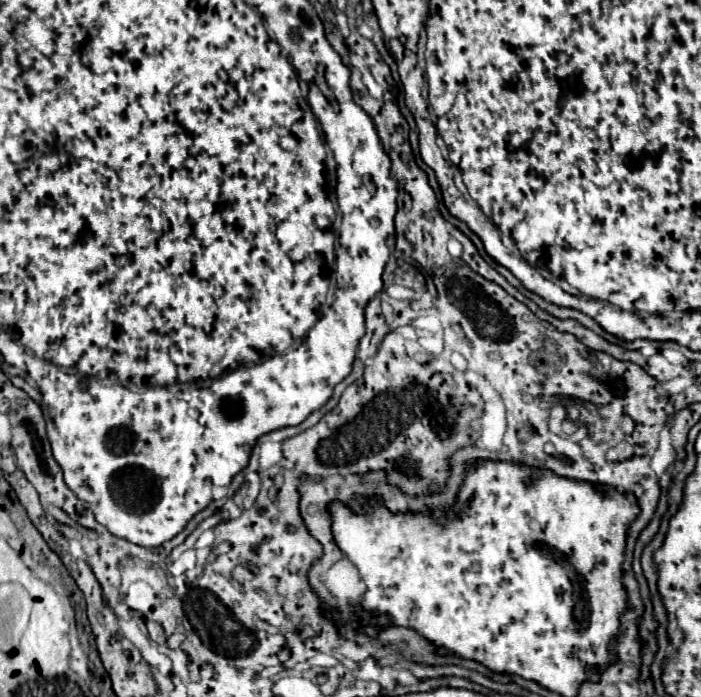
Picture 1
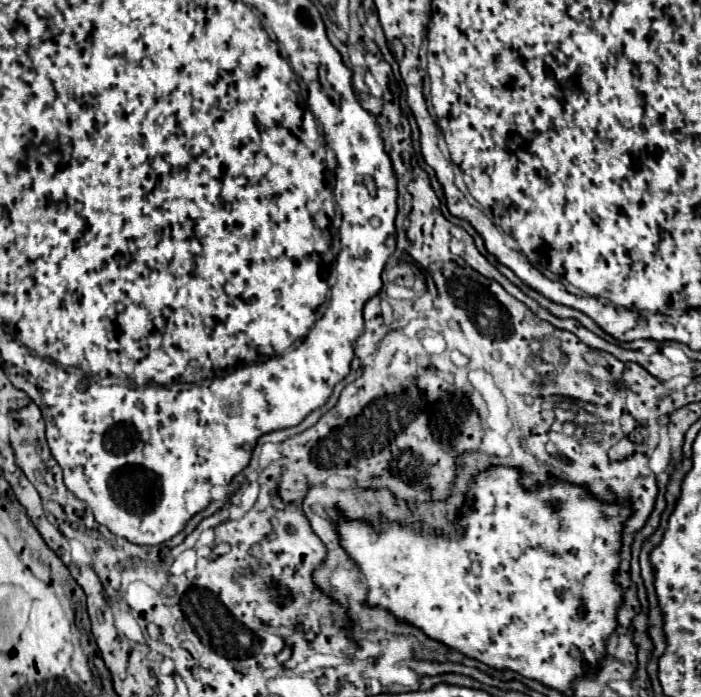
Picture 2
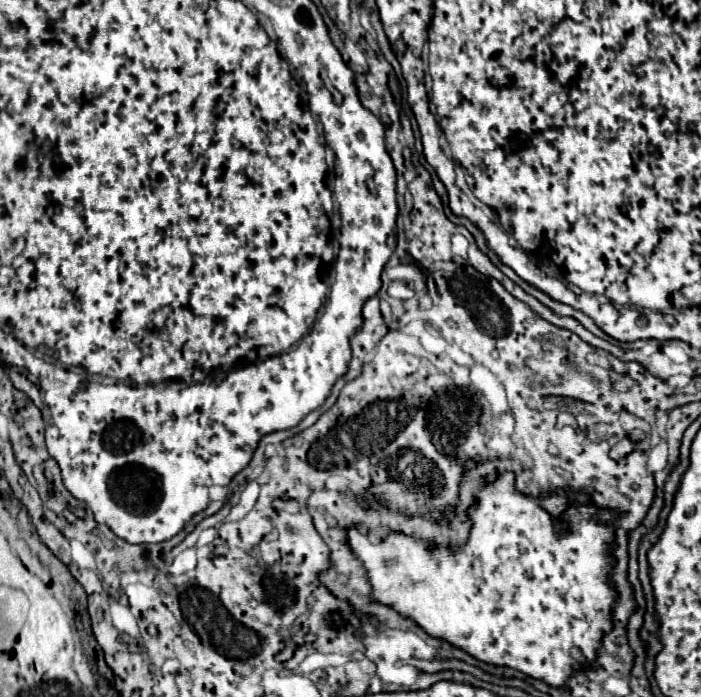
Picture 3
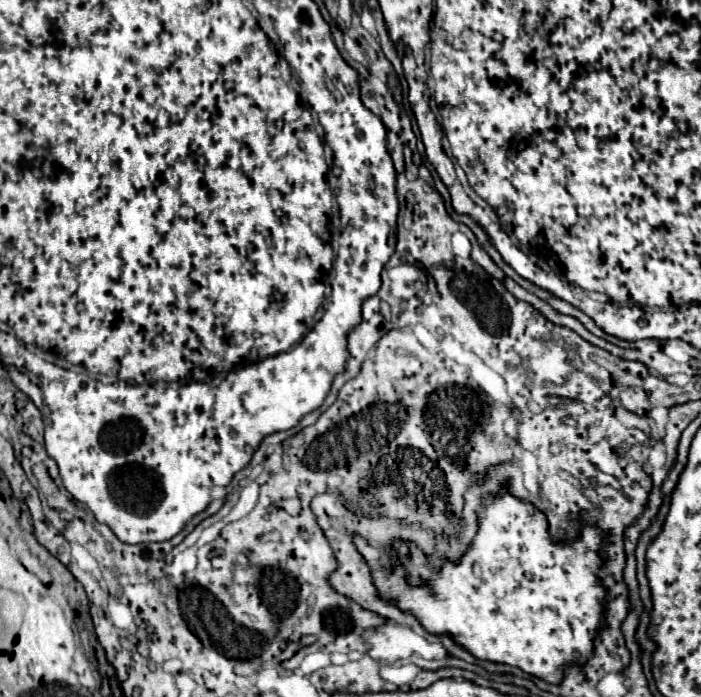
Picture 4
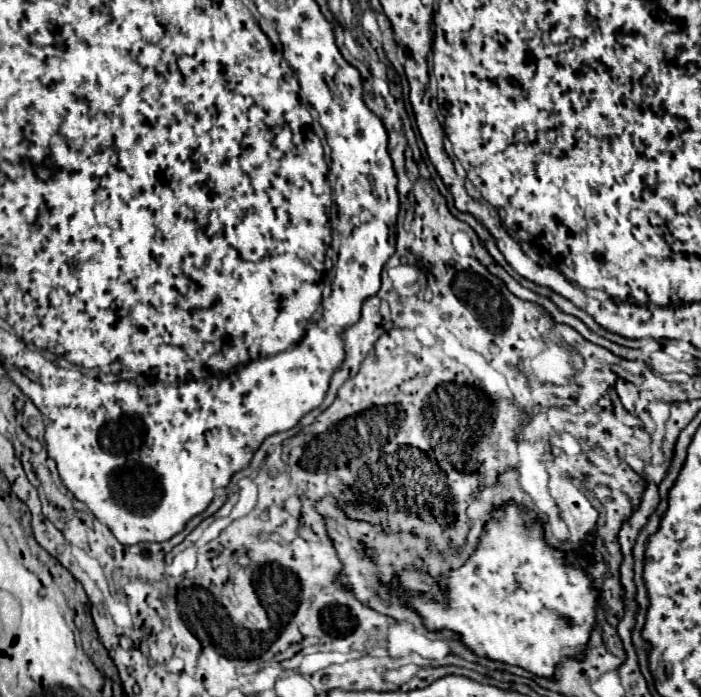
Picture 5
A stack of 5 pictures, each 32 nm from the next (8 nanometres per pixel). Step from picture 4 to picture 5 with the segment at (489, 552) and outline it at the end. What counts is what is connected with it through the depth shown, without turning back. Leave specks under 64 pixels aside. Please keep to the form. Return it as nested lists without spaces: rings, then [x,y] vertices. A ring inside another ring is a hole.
[[[506,504],[504,508],[496,510],[494,518],[488,522],[478,550],[460,570],[452,570],[448,580],[442,584],[442,590],[450,602],[432,602],[422,594],[412,594],[410,602],[430,630],[450,628],[458,632],[464,644],[474,650],[474,654],[522,666],[536,676],[552,678],[558,660],[562,656],[576,656],[576,652],[582,652],[588,642],[598,596],[590,582],[590,576],[578,564],[564,566],[564,554],[546,546],[540,526],[526,528],[522,510],[514,504]]]

